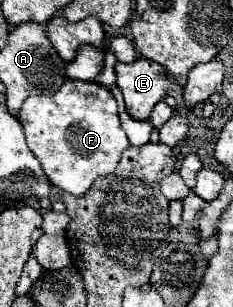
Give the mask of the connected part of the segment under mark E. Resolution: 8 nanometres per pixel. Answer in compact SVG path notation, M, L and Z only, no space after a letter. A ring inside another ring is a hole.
M140 58L132 64L116 64L116 86L126 100L126 112L134 120L148 120L154 104L166 98L170 80L166 70L152 60Z

